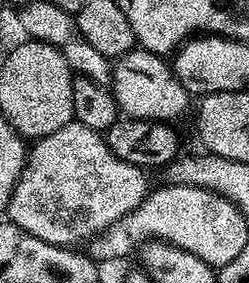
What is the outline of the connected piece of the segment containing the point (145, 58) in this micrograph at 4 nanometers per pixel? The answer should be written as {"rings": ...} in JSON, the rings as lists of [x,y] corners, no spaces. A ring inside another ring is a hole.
{"rings":[[[132,50],[114,61],[109,88],[118,104],[118,111],[124,117],[133,120],[175,122],[175,119],[186,110],[187,100],[189,100],[189,93],[185,90],[185,86],[181,86],[181,82],[175,76],[174,67],[164,57],[155,56],[152,52],[142,50]]]}

